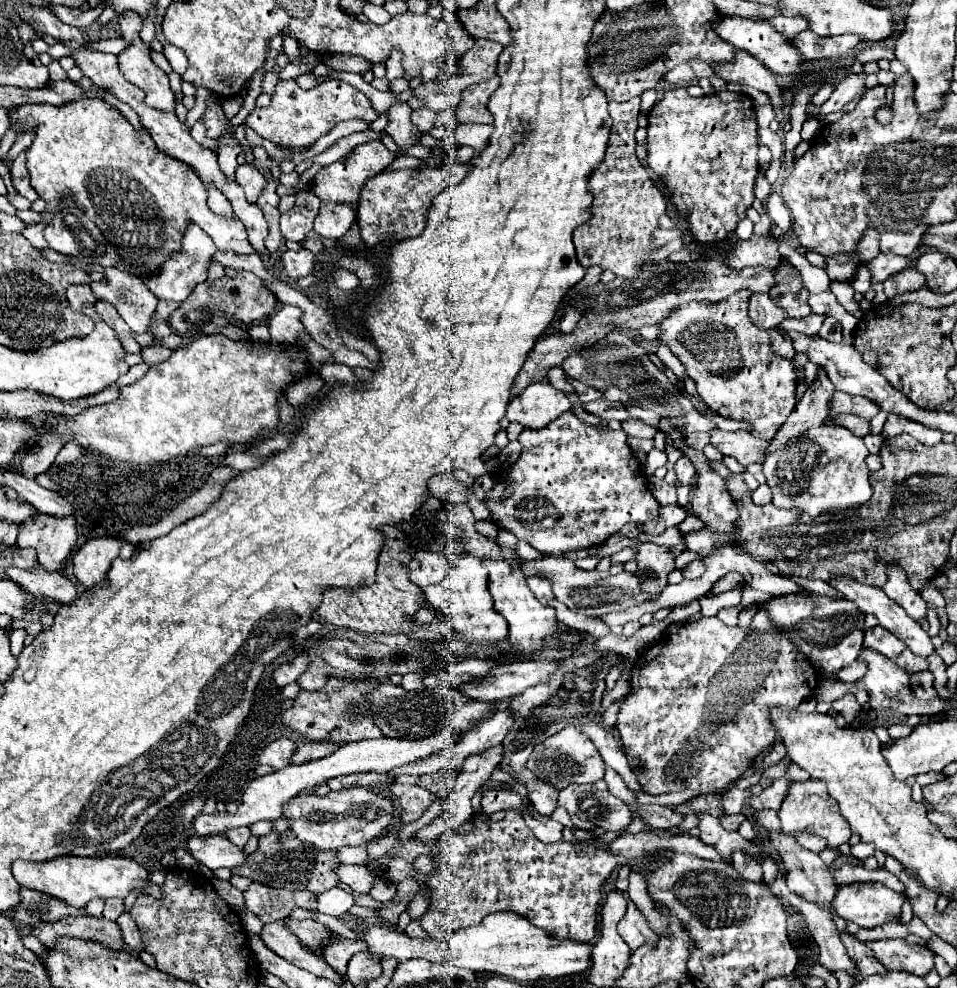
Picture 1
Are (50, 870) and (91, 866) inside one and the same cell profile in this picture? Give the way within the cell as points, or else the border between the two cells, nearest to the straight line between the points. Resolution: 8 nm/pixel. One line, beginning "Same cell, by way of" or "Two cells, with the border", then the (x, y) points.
Same cell, by way of (75, 879)

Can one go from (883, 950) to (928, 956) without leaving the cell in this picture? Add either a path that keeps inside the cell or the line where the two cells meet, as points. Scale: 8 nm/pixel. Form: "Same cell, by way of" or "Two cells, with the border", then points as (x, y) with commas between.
Same cell, by way of (887, 949)

